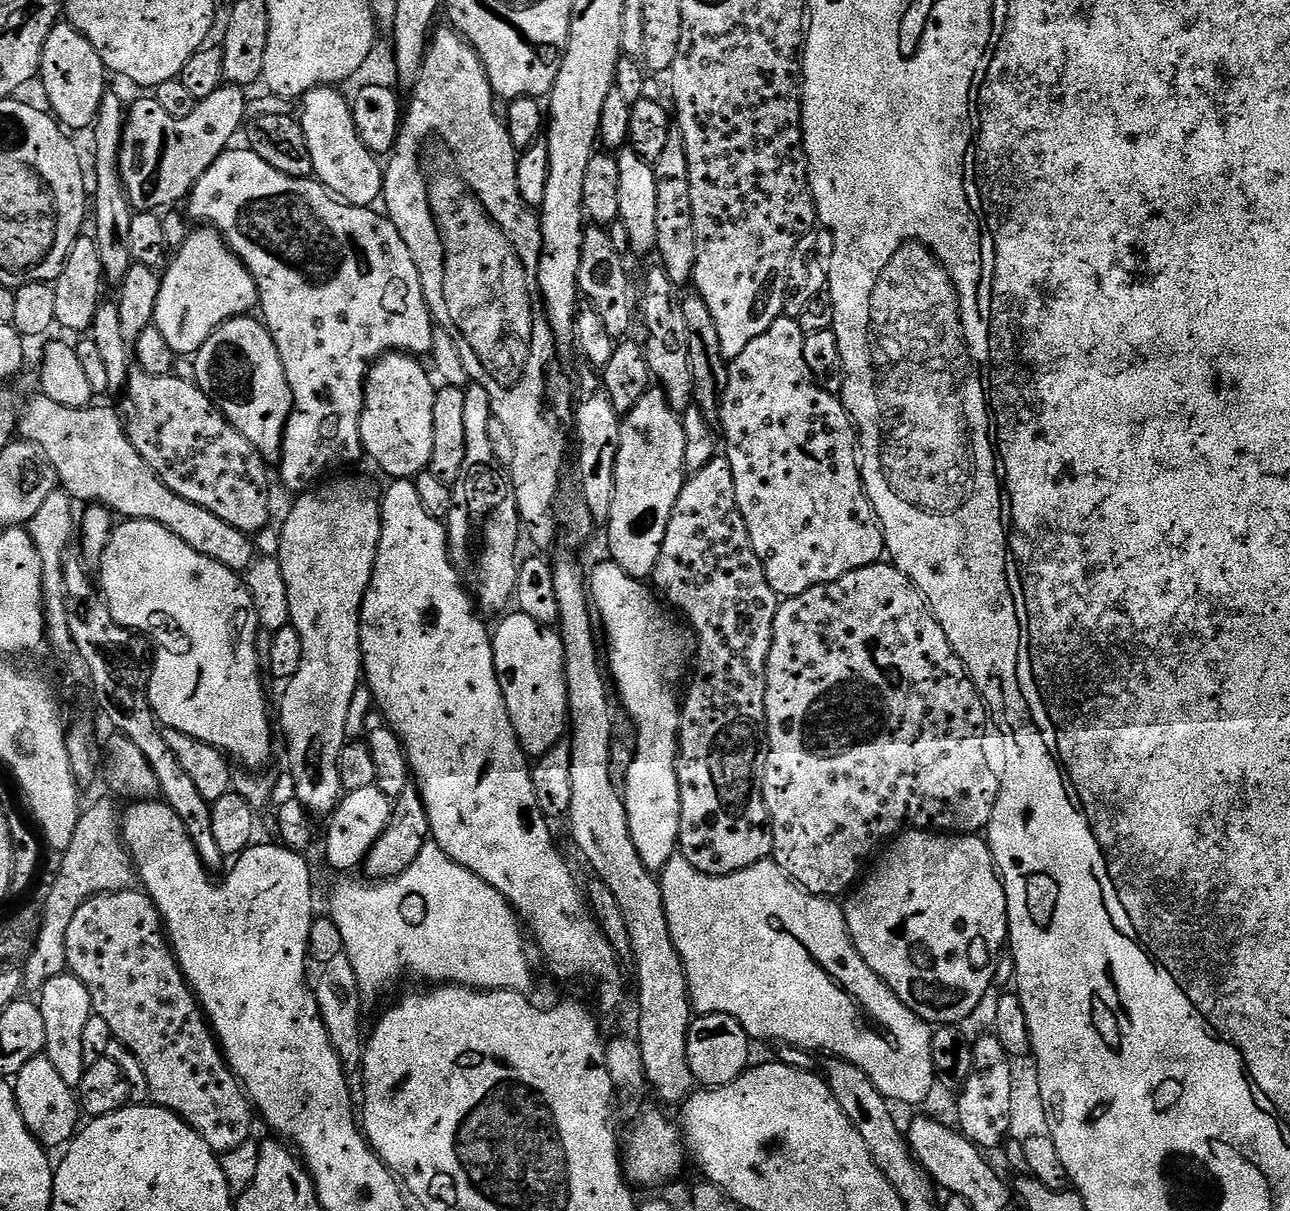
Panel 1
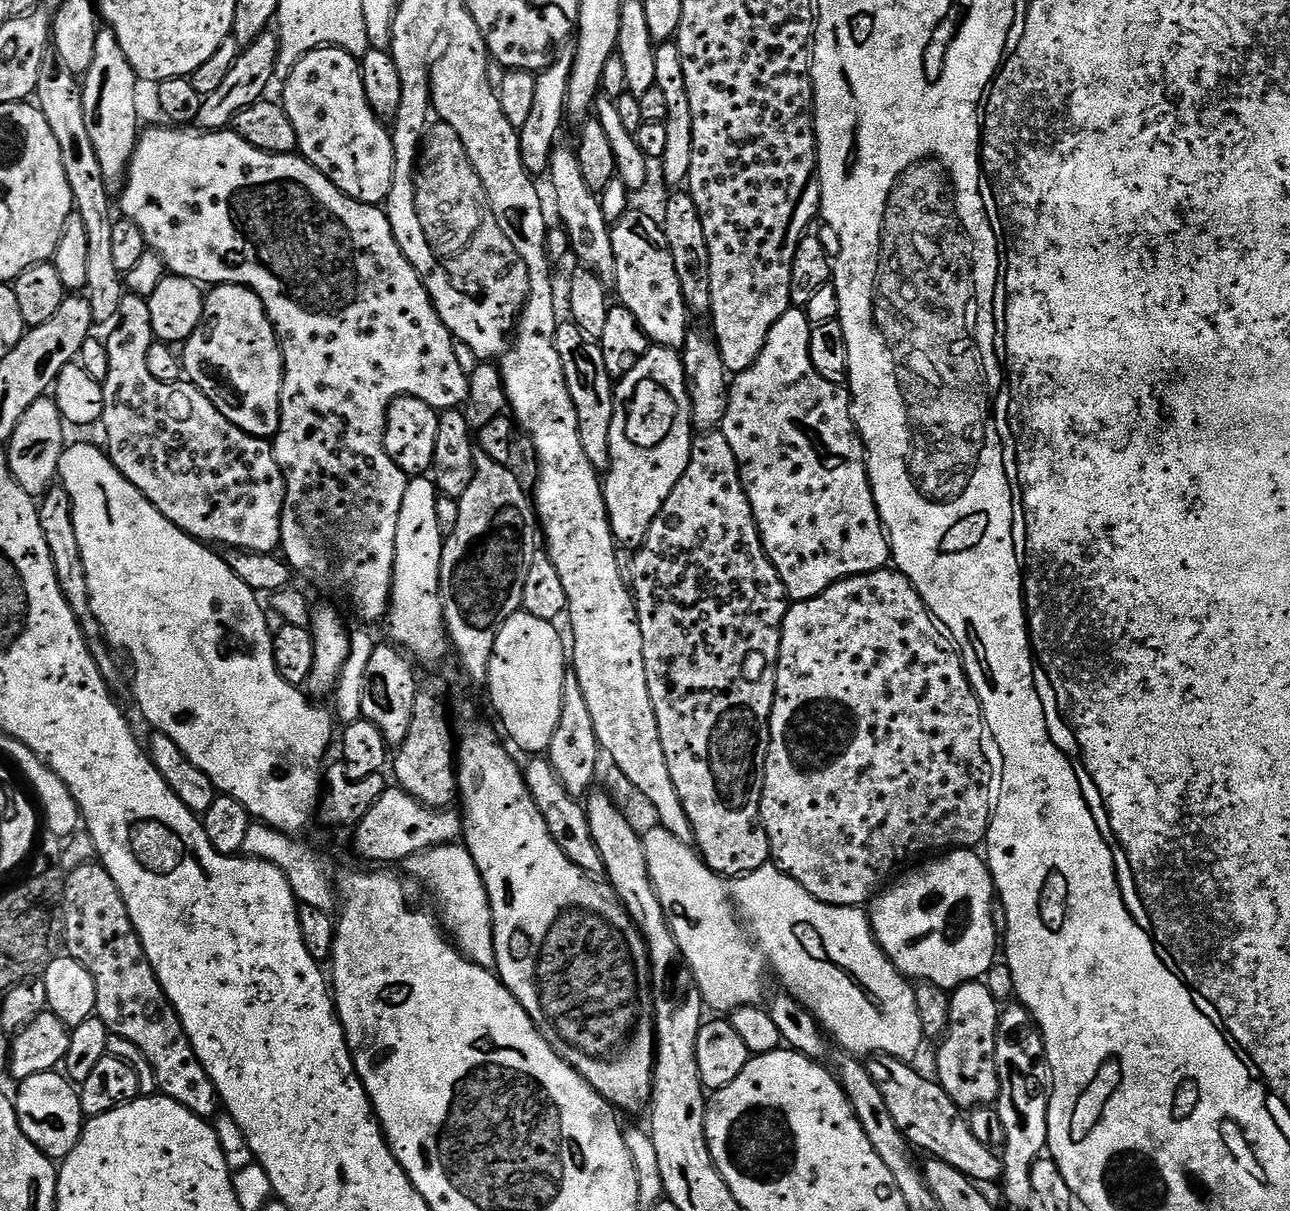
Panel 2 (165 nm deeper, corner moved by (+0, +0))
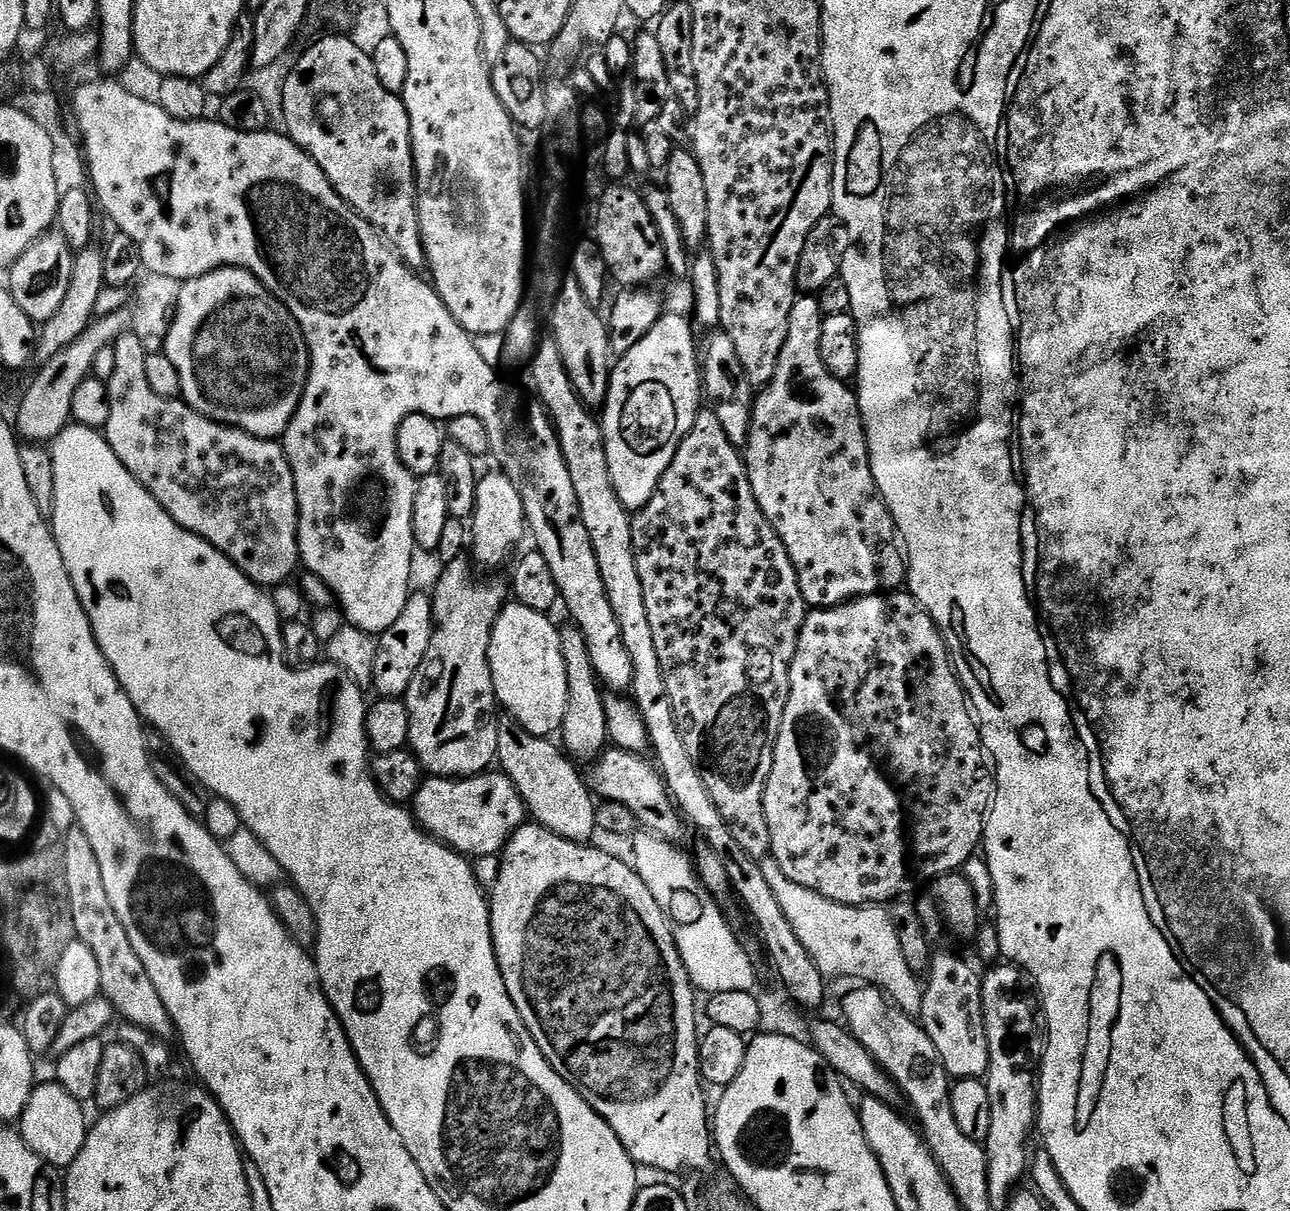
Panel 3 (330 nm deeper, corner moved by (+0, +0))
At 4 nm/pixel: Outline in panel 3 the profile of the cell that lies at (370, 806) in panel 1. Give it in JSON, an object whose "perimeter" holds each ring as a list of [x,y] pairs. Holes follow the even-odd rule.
{"perimeter":[[[499,770],[463,778],[428,776],[421,779],[420,789],[410,801],[410,811],[429,836],[465,858],[495,857],[503,853],[513,832],[526,820],[522,798],[510,778]]]}

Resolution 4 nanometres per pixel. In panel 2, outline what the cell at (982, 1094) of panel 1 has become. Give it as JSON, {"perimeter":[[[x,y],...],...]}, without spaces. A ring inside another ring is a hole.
{"perimeter":[[[984,982],[964,984],[951,993],[951,998],[948,1031],[939,1041],[940,1049],[936,1052],[935,1079],[961,1110],[995,1105],[1000,1087],[994,1050],[1001,1005]]]}

